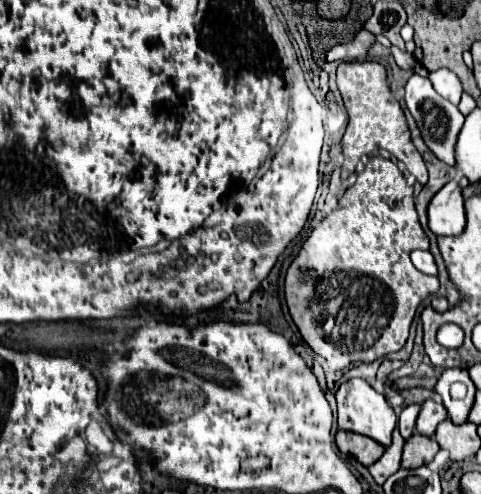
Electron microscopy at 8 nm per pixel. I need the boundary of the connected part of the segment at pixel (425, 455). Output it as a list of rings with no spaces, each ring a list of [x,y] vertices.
[[[413,434],[403,448],[403,468],[419,468],[423,464],[433,462],[435,454],[439,452],[439,444],[435,438],[423,436],[423,434]]]

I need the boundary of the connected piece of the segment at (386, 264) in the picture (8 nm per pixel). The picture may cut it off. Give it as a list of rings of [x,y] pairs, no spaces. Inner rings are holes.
[[[371,156],[363,168],[363,172],[357,174],[357,180],[353,186],[349,186],[345,190],[345,194],[339,198],[339,206],[321,222],[321,226],[315,226],[311,236],[305,240],[305,244],[301,246],[299,254],[295,256],[295,260],[291,262],[289,270],[287,270],[287,276],[285,276],[285,302],[287,302],[287,308],[289,308],[289,314],[297,326],[297,330],[301,332],[301,338],[309,344],[309,348],[321,356],[329,368],[333,370],[345,370],[345,368],[351,368],[355,366],[357,362],[373,362],[377,358],[383,358],[391,352],[397,352],[403,348],[407,336],[409,336],[409,326],[411,326],[411,320],[415,316],[415,310],[417,306],[429,298],[431,294],[435,294],[439,290],[439,278],[437,276],[427,276],[423,272],[419,272],[409,254],[411,250],[429,250],[429,238],[425,236],[421,224],[419,224],[419,218],[417,218],[417,212],[415,212],[415,202],[413,202],[413,188],[407,186],[401,170],[397,168],[395,162],[387,160],[387,158],[381,158],[381,156]]]

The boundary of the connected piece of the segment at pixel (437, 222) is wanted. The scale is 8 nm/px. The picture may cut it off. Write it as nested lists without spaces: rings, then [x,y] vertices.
[[[447,182],[427,206],[427,222],[433,234],[459,234],[465,228],[463,196],[457,182]]]

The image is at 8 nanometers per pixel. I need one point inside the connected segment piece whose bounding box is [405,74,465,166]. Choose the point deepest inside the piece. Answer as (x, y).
(439, 121)

